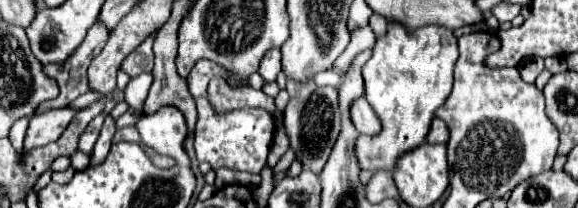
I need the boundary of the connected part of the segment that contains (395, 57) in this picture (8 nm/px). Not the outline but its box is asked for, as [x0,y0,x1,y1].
[357,22,459,170]

